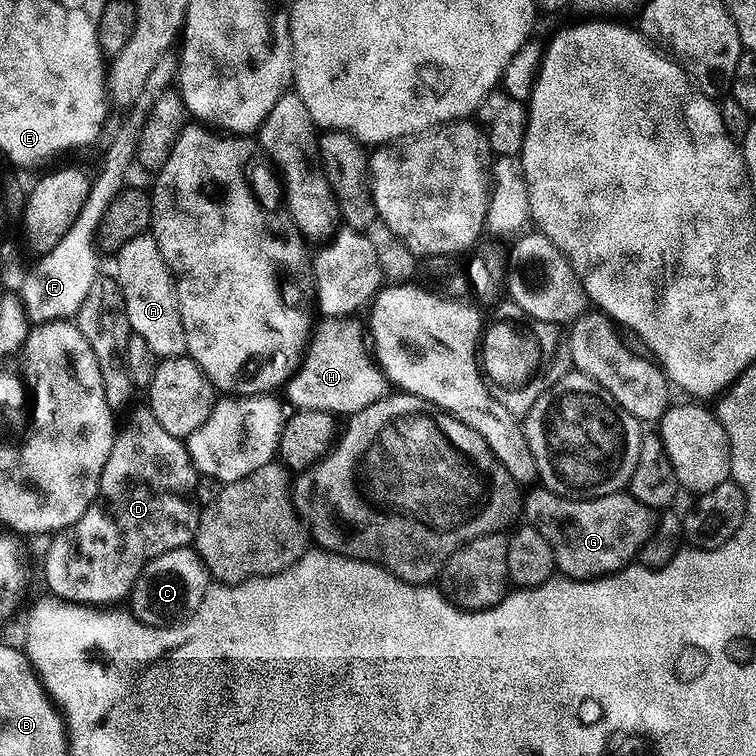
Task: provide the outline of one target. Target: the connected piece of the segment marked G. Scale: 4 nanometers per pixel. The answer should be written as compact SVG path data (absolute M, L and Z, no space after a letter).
M532 486L527 491L522 496L522 516L528 519L525 520L527 527L538 530L538 534L550 542L550 550L554 550L556 559L556 572L570 580L597 580L599 576L610 576L621 568L627 568L639 557L640 547L650 538L654 527L653 509L632 499L624 490L591 498L559 496L543 486Z

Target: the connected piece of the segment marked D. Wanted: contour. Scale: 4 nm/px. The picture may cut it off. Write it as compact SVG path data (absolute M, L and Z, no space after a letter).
M140 406L129 420L128 429L125 432L123 429L117 435L110 458L106 458L106 466L102 470L98 494L86 514L49 539L52 541L48 548L52 552L44 556L47 591L62 600L85 606L112 606L115 600L123 596L125 599L146 562L158 558L158 554L166 554L166 550L186 548L195 541L198 505L194 497L197 479L198 473L188 457L185 441L170 434L170 430L162 430L152 411L147 406Z

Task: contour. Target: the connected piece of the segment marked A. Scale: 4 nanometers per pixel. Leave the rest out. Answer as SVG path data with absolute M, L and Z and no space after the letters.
M150 234L130 238L126 246L114 253L114 260L114 279L120 288L123 310L133 333L146 342L157 358L183 355L187 348L184 327L178 314L176 282L162 258L162 250L158 250L156 239Z

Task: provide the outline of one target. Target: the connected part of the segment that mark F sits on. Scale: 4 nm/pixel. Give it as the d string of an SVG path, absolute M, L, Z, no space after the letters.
M148 81L143 87L142 94L135 99L115 132L100 164L98 174L93 175L90 192L86 203L78 212L74 225L66 232L65 237L52 251L43 253L36 266L23 275L18 291L23 301L20 302L24 315L33 325L47 324L50 321L70 320L78 313L82 302L90 291L90 287L99 277L98 237L102 218L110 203L126 189L149 189L153 175L145 171L136 160L138 138L141 137L142 127L146 124L150 110L156 100L148 100Z

